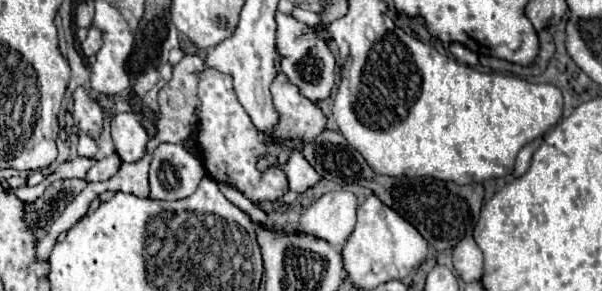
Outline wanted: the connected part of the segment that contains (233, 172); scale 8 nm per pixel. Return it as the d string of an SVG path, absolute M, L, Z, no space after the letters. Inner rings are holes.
M204 70L200 74L198 84L198 98L200 98L200 122L198 122L198 142L202 146L202 158L204 166L208 168L208 174L216 182L228 182L230 186L242 190L252 202L254 200L274 200L282 196L288 190L288 182L284 172L280 170L280 164L286 162L288 154L292 150L286 150L278 144L264 144L266 132L258 132L246 112L242 110L240 102L234 96L232 80L230 76L218 72L218 70ZM262 154L274 154L278 158L278 164L268 168L264 174L260 174L254 164L258 156Z

